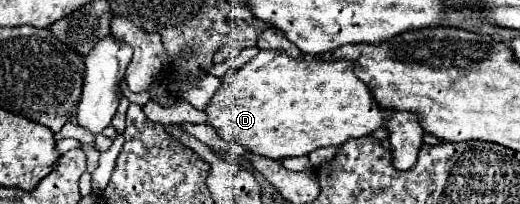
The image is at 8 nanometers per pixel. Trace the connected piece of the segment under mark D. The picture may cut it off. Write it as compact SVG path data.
M267 49L247 61L243 67L231 69L221 81L223 87L205 109L209 115L209 125L213 125L227 141L243 145L251 153L265 155L269 159L309 155L321 147L341 147L349 139L365 137L375 129L385 127L389 115L393 113L383 109L373 95L369 95L369 87L355 77L353 63L349 63L349 59L325 61L319 55L303 55L301 59L293 59L283 49Z

